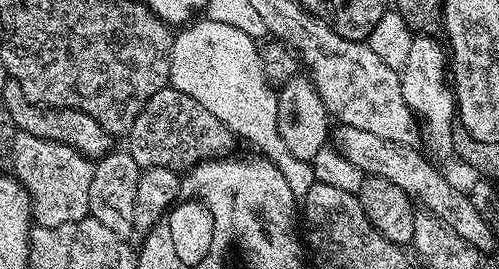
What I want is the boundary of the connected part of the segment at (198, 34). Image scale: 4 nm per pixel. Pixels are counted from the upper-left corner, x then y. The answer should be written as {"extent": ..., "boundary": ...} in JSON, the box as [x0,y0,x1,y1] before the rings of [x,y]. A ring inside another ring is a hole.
{"extent":[169,18,275,146],"boundary":[[[208,18],[194,19],[174,35],[173,49],[169,51],[169,84],[175,90],[183,91],[184,94],[189,94],[192,98],[195,98],[200,105],[211,110],[211,112],[215,114],[216,118],[219,118],[221,122],[225,123],[227,127],[235,133],[236,137],[239,137],[242,141],[243,139],[249,140],[250,145],[256,146],[259,142],[259,113],[275,99],[275,88],[274,85],[271,84],[264,76],[264,66],[261,62],[261,49],[258,42],[256,43],[253,40],[256,39],[254,39],[250,33],[239,30],[237,26],[226,26],[223,22],[215,22]]]}

